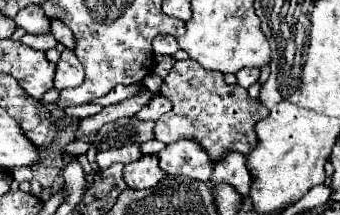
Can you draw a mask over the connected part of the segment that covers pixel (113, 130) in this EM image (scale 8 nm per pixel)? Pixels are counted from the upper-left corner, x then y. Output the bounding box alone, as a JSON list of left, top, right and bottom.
[93,118,153,150]

